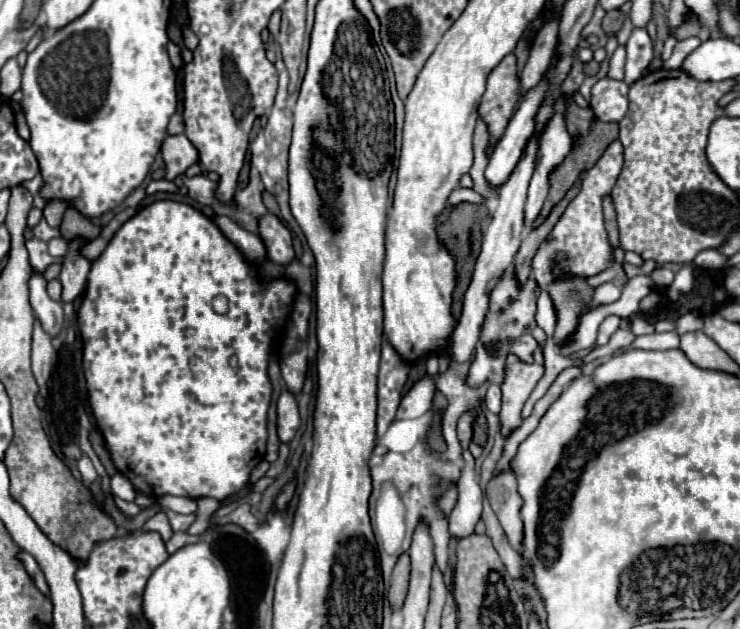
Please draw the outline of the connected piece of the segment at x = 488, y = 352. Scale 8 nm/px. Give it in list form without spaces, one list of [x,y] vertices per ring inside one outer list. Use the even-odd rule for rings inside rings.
[[[511,269],[505,271],[505,275],[499,281],[499,285],[493,289],[489,315],[487,315],[487,319],[483,323],[481,337],[479,337],[477,347],[475,347],[475,357],[471,361],[471,369],[469,369],[469,375],[467,375],[469,385],[475,387],[475,385],[481,385],[483,381],[501,383],[501,379],[503,379],[503,363],[505,363],[505,355],[507,353],[515,353],[523,361],[533,363],[531,353],[537,347],[537,341],[531,335],[523,333],[523,327],[535,317],[535,295],[533,295],[533,289],[535,289],[535,281],[533,279],[529,279],[525,283],[525,287],[519,289],[519,283],[515,281]],[[507,339],[515,339],[515,343],[509,345]]]

